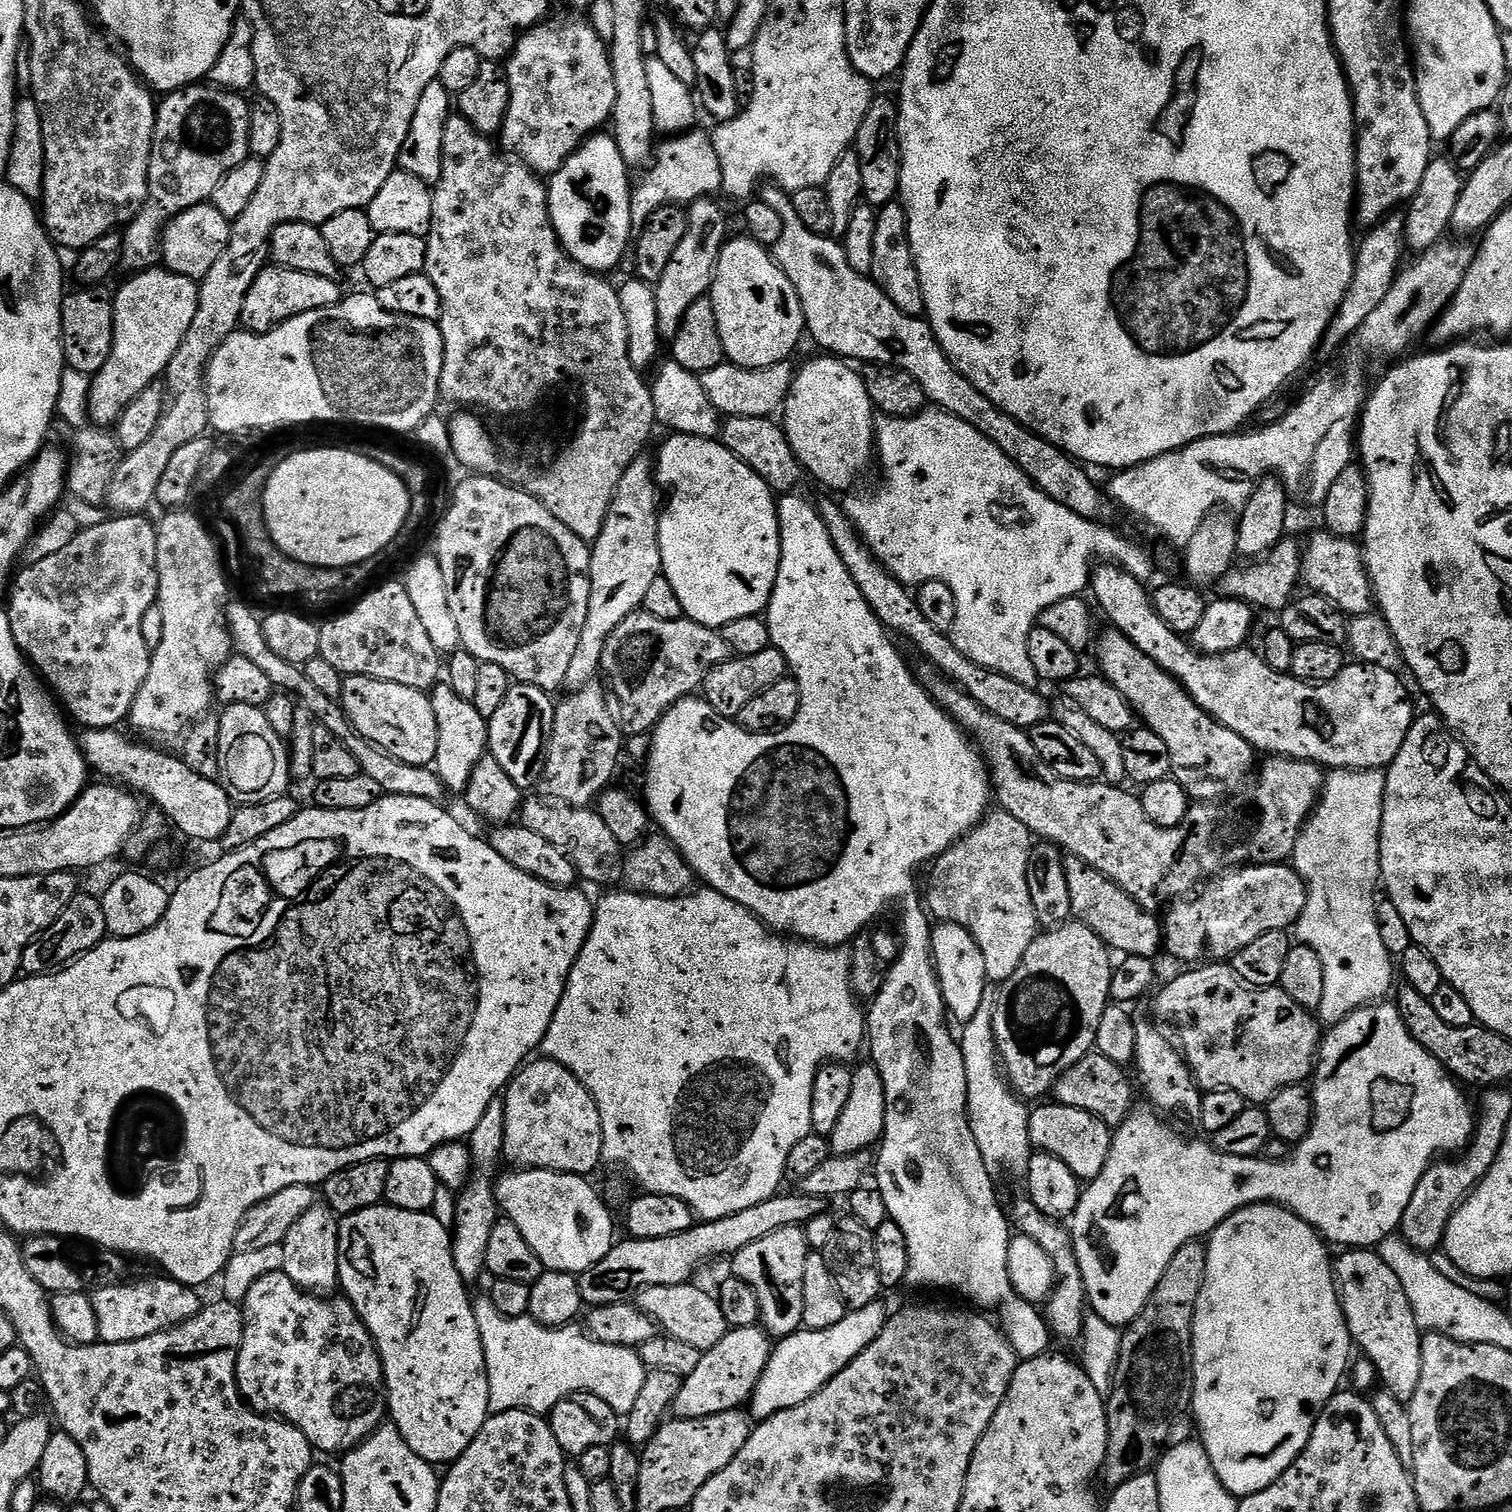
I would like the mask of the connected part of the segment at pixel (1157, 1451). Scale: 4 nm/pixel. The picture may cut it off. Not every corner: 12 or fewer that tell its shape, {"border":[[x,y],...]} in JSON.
{"border":[[1207,1247],[1122,1332],[1102,1480],[1147,1472],[1192,1406]]}

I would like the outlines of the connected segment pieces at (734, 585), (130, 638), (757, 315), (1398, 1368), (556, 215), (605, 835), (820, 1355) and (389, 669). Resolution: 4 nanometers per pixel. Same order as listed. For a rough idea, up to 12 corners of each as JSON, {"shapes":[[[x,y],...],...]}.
{"shapes":[[[719,439],[654,456],[662,575],[687,619],[761,615],[778,500]],[[120,514],[21,567],[14,642],[84,728],[152,653],[158,528]],[[729,239],[710,299],[724,355],[785,363],[805,335],[795,286],[757,240]],[[1379,1251],[1334,1260],[1352,1343],[1409,1404],[1422,1329]],[[593,134],[550,177],[560,244],[608,274],[629,251],[633,185]],[[540,794],[518,823],[592,884],[622,876],[622,846],[595,807]],[[877,1302],[777,1339],[752,1391],[765,1420],[814,1398],[880,1336]],[[403,583],[320,624],[340,675],[427,693],[442,676]]]}

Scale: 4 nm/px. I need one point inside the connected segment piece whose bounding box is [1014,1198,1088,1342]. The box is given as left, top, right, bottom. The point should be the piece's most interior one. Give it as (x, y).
(1065, 1316)

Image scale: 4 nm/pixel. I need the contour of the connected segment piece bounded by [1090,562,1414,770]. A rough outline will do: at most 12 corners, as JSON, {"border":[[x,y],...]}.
{"border":[[1115,562],[1109,625],[1257,753],[1384,770],[1408,688],[1348,662],[1307,684],[1259,651],[1201,652]]}

